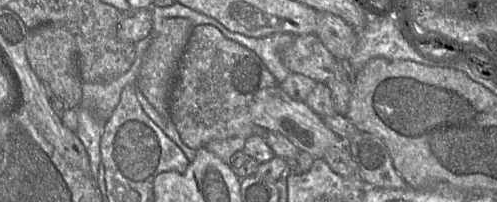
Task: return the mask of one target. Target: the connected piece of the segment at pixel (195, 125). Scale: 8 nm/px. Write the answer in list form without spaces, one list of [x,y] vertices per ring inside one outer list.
[[[195,25],[180,58],[169,97],[169,115],[182,141],[192,149],[213,140],[247,139],[258,132],[250,105],[255,94],[279,83],[259,56],[225,37],[213,25]]]

